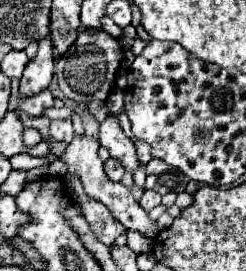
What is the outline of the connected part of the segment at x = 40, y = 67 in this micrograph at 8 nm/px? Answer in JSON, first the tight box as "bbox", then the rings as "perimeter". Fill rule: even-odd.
{"bbox":[20,37,54,97],"perimeter":[[[50,37],[42,39],[38,43],[38,55],[36,59],[32,59],[26,69],[24,75],[20,79],[20,97],[30,97],[42,89],[46,89],[52,81],[54,75],[54,55],[52,55],[52,43]]]}

